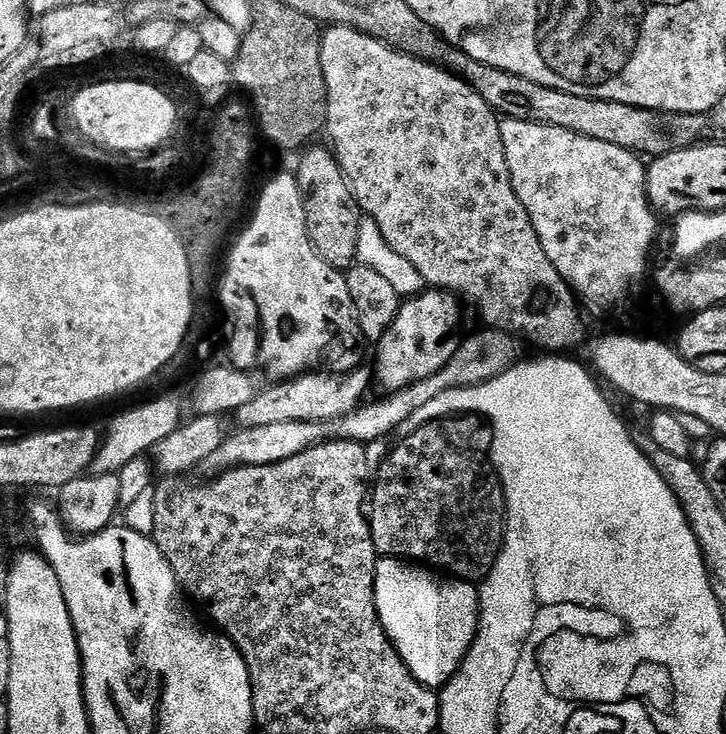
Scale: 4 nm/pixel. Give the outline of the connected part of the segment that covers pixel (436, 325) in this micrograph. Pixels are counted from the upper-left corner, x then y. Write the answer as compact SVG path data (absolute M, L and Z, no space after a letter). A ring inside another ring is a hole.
M432 288L403 301L394 322L375 345L375 383L381 384L389 394L438 374L459 346L459 336L456 336L462 322L461 307L459 297L444 289Z

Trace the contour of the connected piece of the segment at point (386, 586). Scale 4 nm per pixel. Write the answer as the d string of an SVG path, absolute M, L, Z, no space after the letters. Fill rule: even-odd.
M386 556L376 561L374 602L384 633L414 678L436 690L460 668L480 629L480 593L475 583L445 578L424 566Z

